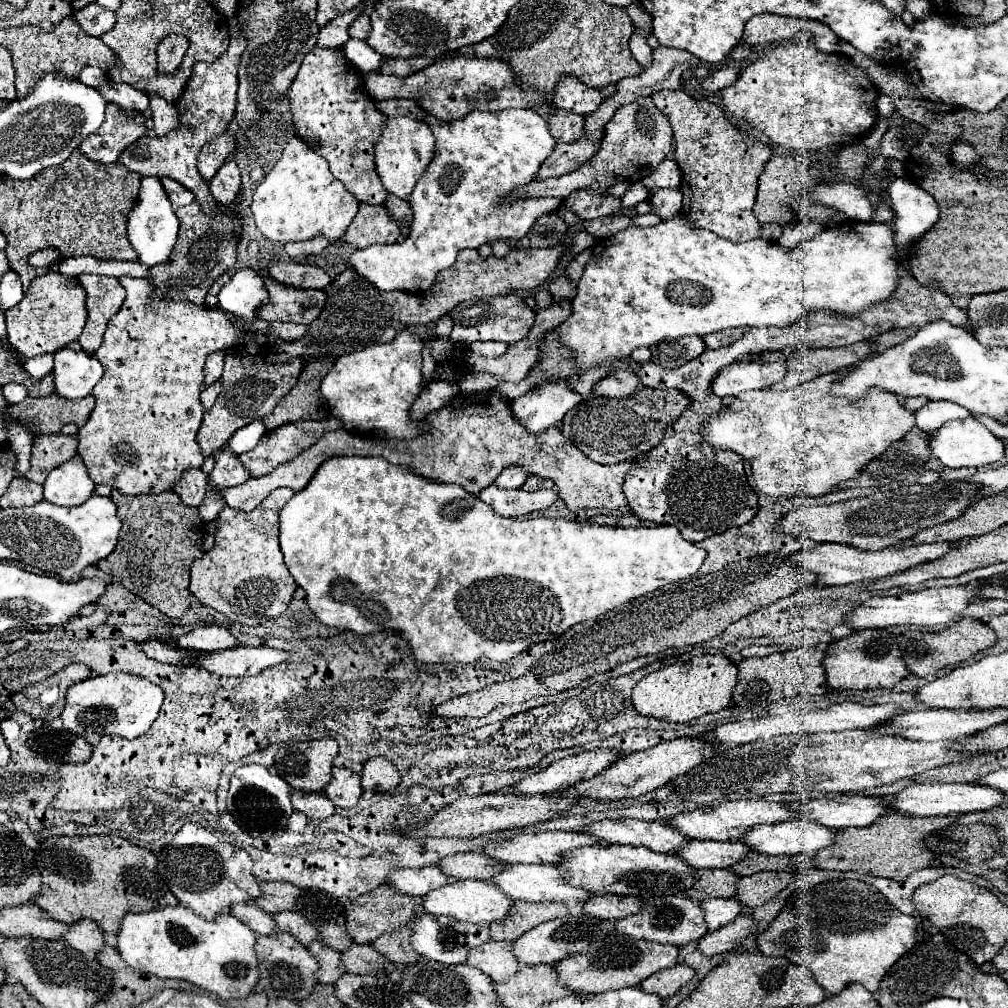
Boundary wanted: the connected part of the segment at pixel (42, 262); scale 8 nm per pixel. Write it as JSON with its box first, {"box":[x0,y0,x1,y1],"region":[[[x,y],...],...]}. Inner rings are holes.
{"box":[29,249,59,267],"region":[[[47,249],[47,251],[39,251],[39,253],[31,253],[29,263],[35,265],[35,267],[49,267],[49,265],[53,265],[57,259],[59,259],[59,253],[53,251],[53,249]]]}

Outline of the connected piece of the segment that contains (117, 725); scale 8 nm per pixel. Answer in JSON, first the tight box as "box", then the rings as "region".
{"box":[61,673,163,739],"region":[[[127,673],[93,675],[67,689],[67,703],[61,713],[63,727],[75,735],[85,733],[111,733],[123,739],[137,739],[149,731],[163,705],[163,689],[145,677],[133,677]]]}

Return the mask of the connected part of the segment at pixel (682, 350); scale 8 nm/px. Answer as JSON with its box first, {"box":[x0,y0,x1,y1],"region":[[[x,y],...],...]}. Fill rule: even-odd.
{"box":[651,335,705,369],"region":[[[689,335],[689,337],[679,337],[679,339],[671,339],[671,341],[653,345],[651,361],[655,365],[671,369],[671,367],[679,367],[679,365],[699,357],[703,351],[705,351],[705,341],[701,341],[701,337],[697,337],[697,335]]]}

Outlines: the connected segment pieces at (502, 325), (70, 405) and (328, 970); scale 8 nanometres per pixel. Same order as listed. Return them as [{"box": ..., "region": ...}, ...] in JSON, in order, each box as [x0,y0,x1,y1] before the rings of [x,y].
[{"box":[449,293,535,347],"region":[[[507,293],[507,295],[495,295],[495,297],[479,297],[471,301],[459,303],[455,309],[449,311],[449,315],[455,321],[455,327],[451,331],[451,341],[461,347],[469,347],[473,341],[505,341],[505,343],[517,343],[523,337],[527,337],[535,313],[527,307],[525,299]]]},{"box":[11,393,95,433],"region":[[[57,393],[49,395],[49,397],[27,397],[17,405],[11,405],[11,415],[19,417],[19,421],[27,421],[27,425],[31,425],[31,429],[35,429],[35,433],[59,433],[59,429],[67,423],[75,423],[77,427],[83,427],[87,417],[91,415],[95,407],[95,397],[87,395],[83,399],[71,399],[67,401],[65,397],[59,397]]]},{"box":[307,941,345,983],"region":[[[313,941],[311,945],[307,945],[307,949],[319,961],[319,973],[315,977],[319,983],[335,983],[345,973],[345,965],[341,963],[339,951],[333,951],[321,941]]]}]

